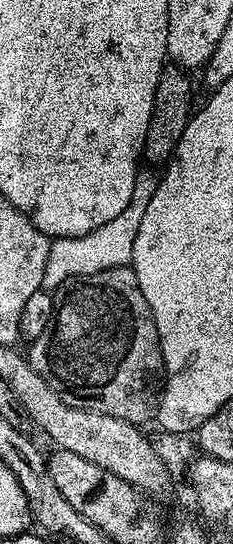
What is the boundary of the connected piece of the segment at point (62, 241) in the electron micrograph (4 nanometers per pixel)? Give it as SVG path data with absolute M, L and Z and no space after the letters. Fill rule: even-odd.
M142 169L135 180L135 192L131 196L131 204L127 204L127 208L123 208L123 212L119 212L115 220L107 220L107 224L95 228L95 232L87 232L87 236L52 239L47 252L47 268L43 268L42 287L52 292L69 278L78 278L84 274L103 272L107 268L130 265L133 261L135 236L139 236L139 224L143 221L143 212L157 184L158 179L155 174L153 178L151 171Z

